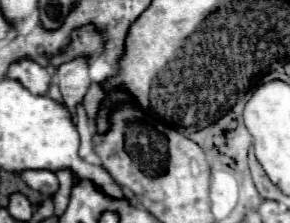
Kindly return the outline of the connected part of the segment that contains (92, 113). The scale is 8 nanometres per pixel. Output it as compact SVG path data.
M94 83L94 85L88 89L86 97L84 97L84 107L86 107L88 117L90 117L92 123L96 121L96 111L98 111L98 107L100 107L100 103L102 103L104 99L106 99L106 95L104 95L104 91L102 91L102 85L100 85L100 83Z

